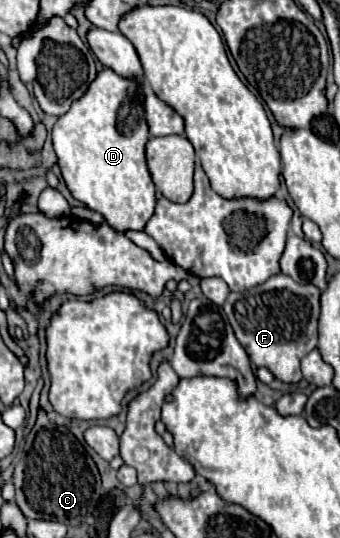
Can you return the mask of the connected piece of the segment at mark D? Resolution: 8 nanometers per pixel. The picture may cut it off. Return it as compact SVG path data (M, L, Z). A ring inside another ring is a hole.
M106 68L98 72L98 78L90 84L88 92L80 100L76 100L64 116L58 118L52 130L58 166L70 194L78 202L86 204L90 210L100 212L106 224L122 234L128 230L144 230L156 206L156 188L152 184L144 158L144 146L148 142L148 126L144 118L140 88L142 88L140 84L126 80Z

